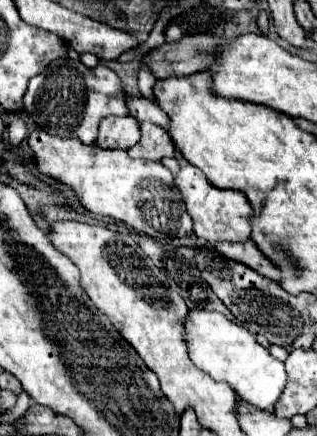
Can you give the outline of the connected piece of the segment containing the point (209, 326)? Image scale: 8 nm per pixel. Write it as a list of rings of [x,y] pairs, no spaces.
[[[190,309],[186,321],[186,343],[190,359],[196,367],[200,367],[212,379],[228,383],[242,401],[248,401],[250,405],[264,411],[274,409],[286,387],[288,375],[284,371],[284,363],[274,359],[268,353],[268,349],[264,349],[248,329],[226,319],[218,311]]]

